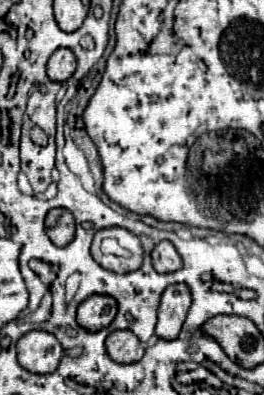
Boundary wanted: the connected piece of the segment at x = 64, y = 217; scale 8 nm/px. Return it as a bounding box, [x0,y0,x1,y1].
[46,209,74,247]

